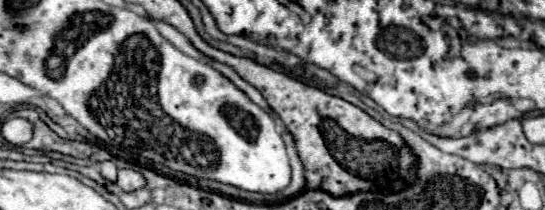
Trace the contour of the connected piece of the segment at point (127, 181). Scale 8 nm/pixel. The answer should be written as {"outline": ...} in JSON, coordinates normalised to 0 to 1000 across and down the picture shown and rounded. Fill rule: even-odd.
{"outline":[[[220,805],[217,814],[217,862],[213,862],[228,910],[250,910],[250,900],[261,900],[268,881],[268,852],[257,814],[246,814],[246,805]]]}

